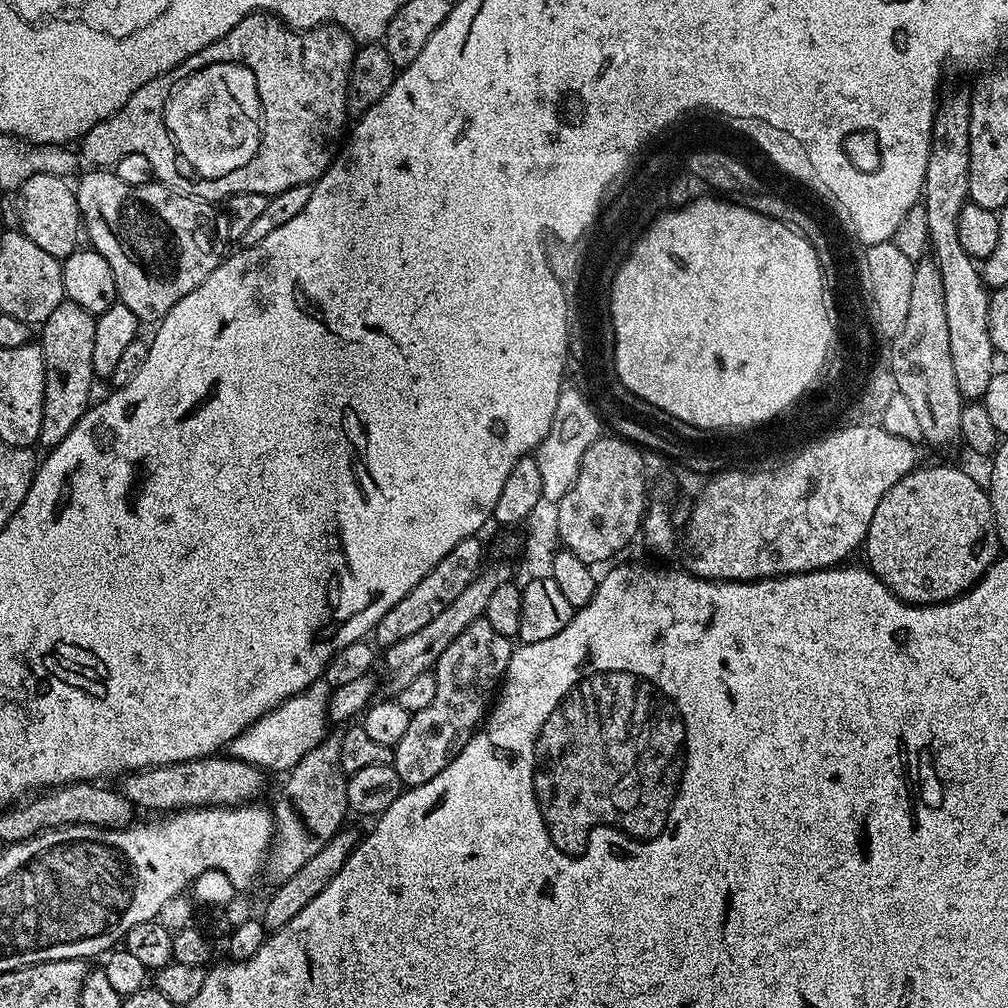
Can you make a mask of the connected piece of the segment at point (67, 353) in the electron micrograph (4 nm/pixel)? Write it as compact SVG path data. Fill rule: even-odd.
M65 298L38 328L38 343L44 355L44 421L40 427L39 447L51 450L74 430L90 407L92 359L96 316ZM40 336L40 337L39 337Z

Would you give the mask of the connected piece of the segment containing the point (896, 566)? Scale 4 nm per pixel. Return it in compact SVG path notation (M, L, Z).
M948 464L913 468L882 494L882 502L878 502L874 518L870 518L862 552L868 555L866 564L870 571L907 604L944 604L958 598L988 573L989 566L1002 552L985 485L970 473Z

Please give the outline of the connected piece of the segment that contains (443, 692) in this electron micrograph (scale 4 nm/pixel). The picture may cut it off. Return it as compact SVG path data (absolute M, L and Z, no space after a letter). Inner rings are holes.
M483 618L471 622L446 647L434 667L434 699L426 710L412 713L410 727L392 749L391 765L401 785L408 788L422 786L422 782L430 782L430 778L442 774L442 770L458 758L462 746L466 746L476 729L481 727L501 687L513 651L513 641L498 634L498 630Z

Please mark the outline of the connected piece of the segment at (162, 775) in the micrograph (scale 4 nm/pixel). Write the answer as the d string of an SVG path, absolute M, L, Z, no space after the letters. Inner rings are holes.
M217 754L129 772L119 781L118 791L137 809L149 808L152 814L171 814L185 808L219 808L253 803L264 788L264 779L264 769L256 768L250 762L233 760L228 754Z

